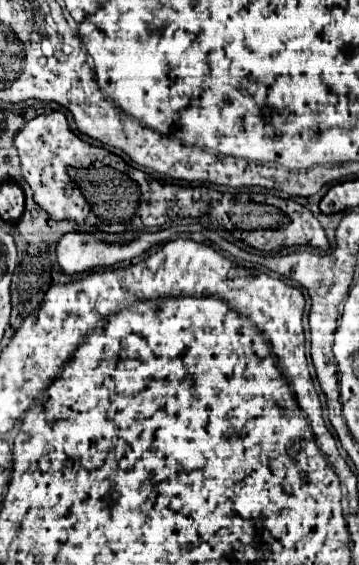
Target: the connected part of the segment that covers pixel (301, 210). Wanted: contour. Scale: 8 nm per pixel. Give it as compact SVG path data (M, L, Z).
M265 195L265 203L269 203L269 205L277 207L279 211L287 213L291 221L281 225L281 227L277 227L277 229L251 229L251 231L243 231L243 229L237 229L237 227L231 227L231 231L235 231L235 235L241 241L245 241L247 245L251 245L251 247L255 247L259 251L265 251L265 253L281 251L281 249L297 247L297 245L309 245L309 247L315 247L319 251L327 251L329 249L329 239L327 239L321 223L315 219L315 215L307 207L295 203L293 199L281 199L281 197L275 197L275 195Z

